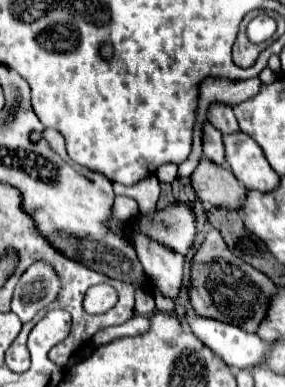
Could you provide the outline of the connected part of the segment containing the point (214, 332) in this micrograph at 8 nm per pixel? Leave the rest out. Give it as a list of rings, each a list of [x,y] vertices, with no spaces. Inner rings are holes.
[[[184,314],[182,318],[196,338],[200,338],[228,366],[250,370],[252,366],[262,364],[268,344],[256,334],[248,334],[238,326],[222,324],[220,320],[210,320],[198,314]]]

